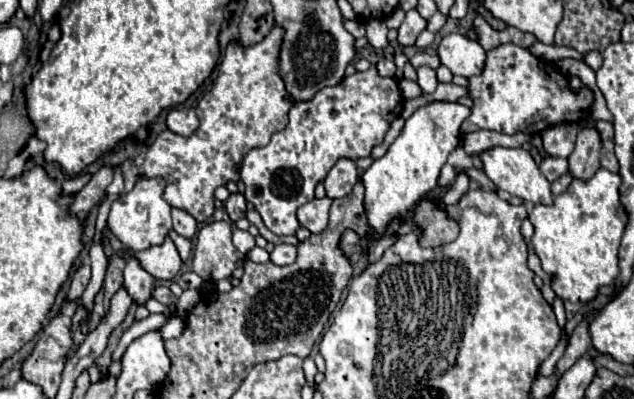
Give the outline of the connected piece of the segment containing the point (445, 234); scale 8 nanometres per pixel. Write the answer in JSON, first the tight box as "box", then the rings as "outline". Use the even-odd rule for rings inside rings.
{"box":[412,200,458,248],"outline":[[[420,200],[416,204],[416,212],[412,220],[420,226],[422,230],[420,244],[426,248],[448,244],[458,236],[458,222],[450,220],[444,210],[436,208],[434,202]]]}

